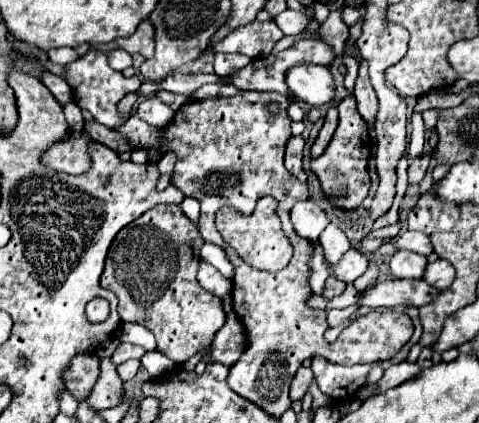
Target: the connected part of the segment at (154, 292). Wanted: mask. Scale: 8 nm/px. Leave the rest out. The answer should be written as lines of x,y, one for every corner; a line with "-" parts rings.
155,206
149,212
145,212
135,222
127,224
113,240
105,270
101,274
99,284
119,298
117,312
123,322
133,322
149,328
157,338
157,350
163,352
167,358
171,358
175,364
187,362
191,356
195,356
201,348
209,346
217,334
217,330
225,324
225,312
221,308
221,298
203,290
197,282
197,270
199,270
199,250
203,246
203,238
197,230
197,224
193,224
179,206

